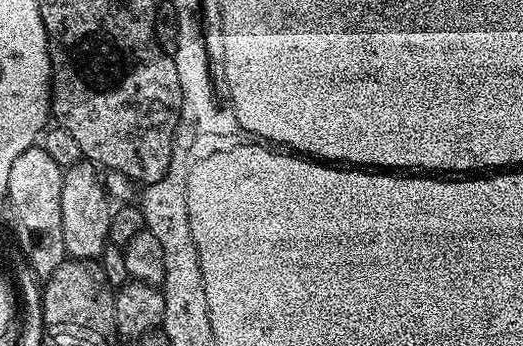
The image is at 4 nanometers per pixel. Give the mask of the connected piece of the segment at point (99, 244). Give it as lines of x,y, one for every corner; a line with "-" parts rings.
80,160
66,167
61,184
61,236
65,236
65,248
71,258
95,260
109,243
108,238
112,203
104,179
94,162

